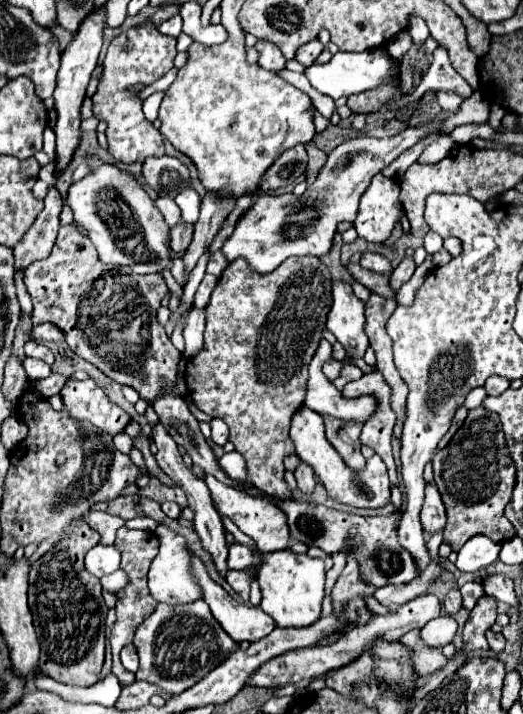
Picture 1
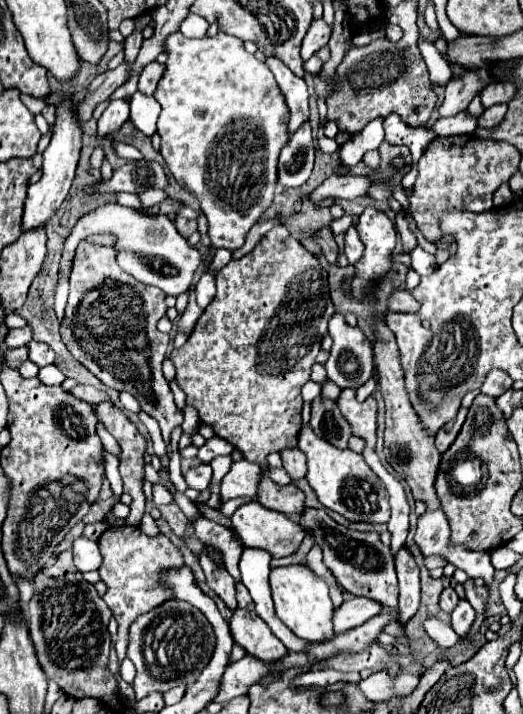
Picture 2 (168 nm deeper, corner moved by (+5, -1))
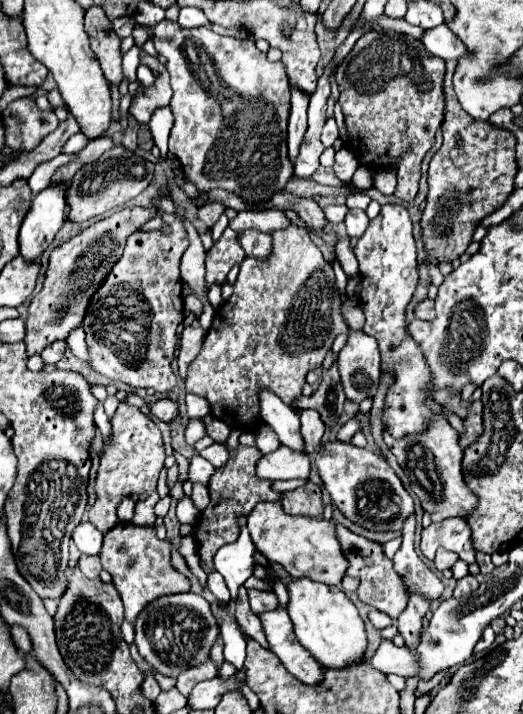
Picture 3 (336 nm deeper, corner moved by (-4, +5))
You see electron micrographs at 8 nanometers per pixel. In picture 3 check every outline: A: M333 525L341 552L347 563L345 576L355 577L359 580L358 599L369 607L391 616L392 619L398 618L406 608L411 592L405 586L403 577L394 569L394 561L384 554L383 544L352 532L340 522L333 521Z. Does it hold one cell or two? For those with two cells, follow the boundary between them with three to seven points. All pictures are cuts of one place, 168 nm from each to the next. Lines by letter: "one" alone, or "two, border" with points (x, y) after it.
A: one

